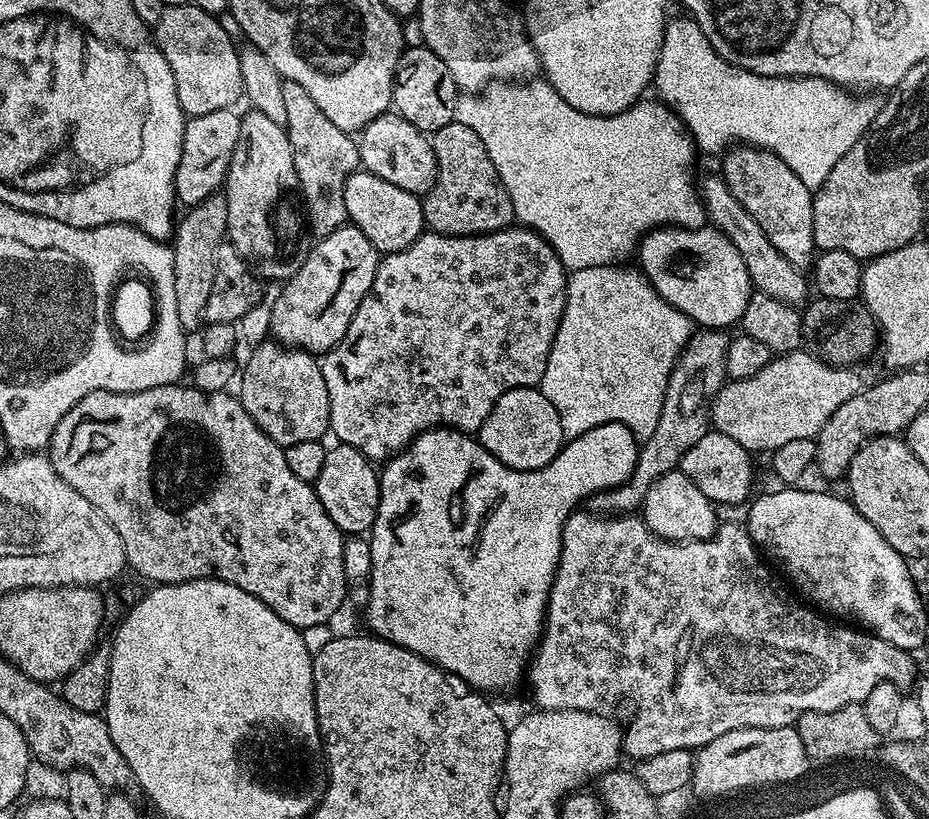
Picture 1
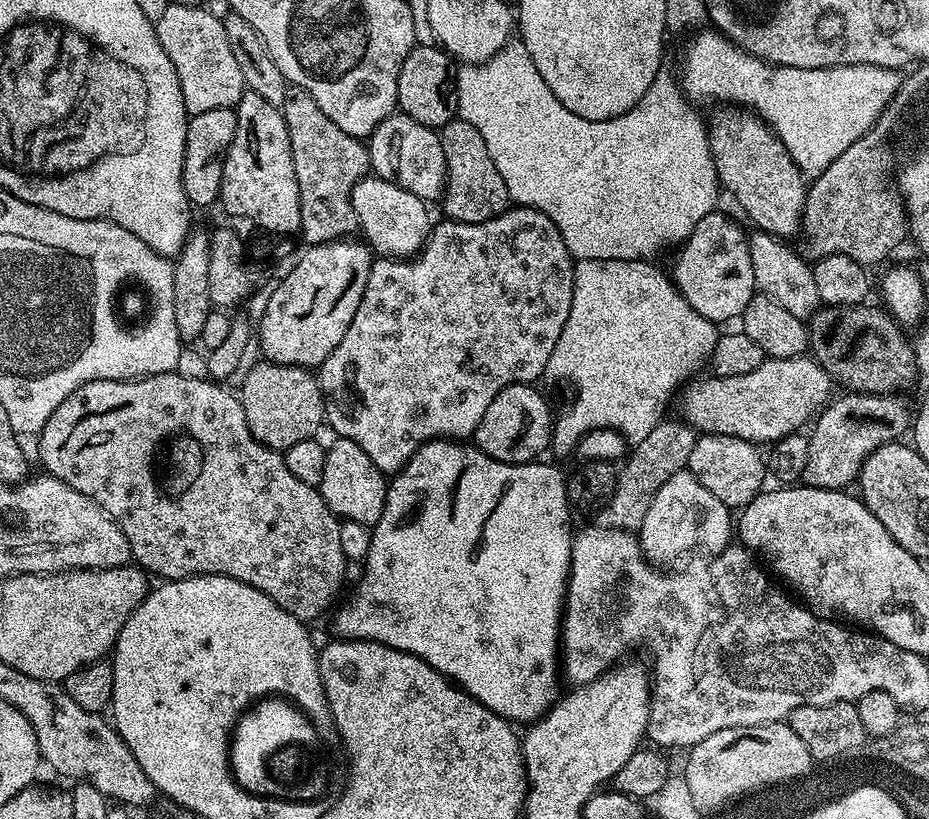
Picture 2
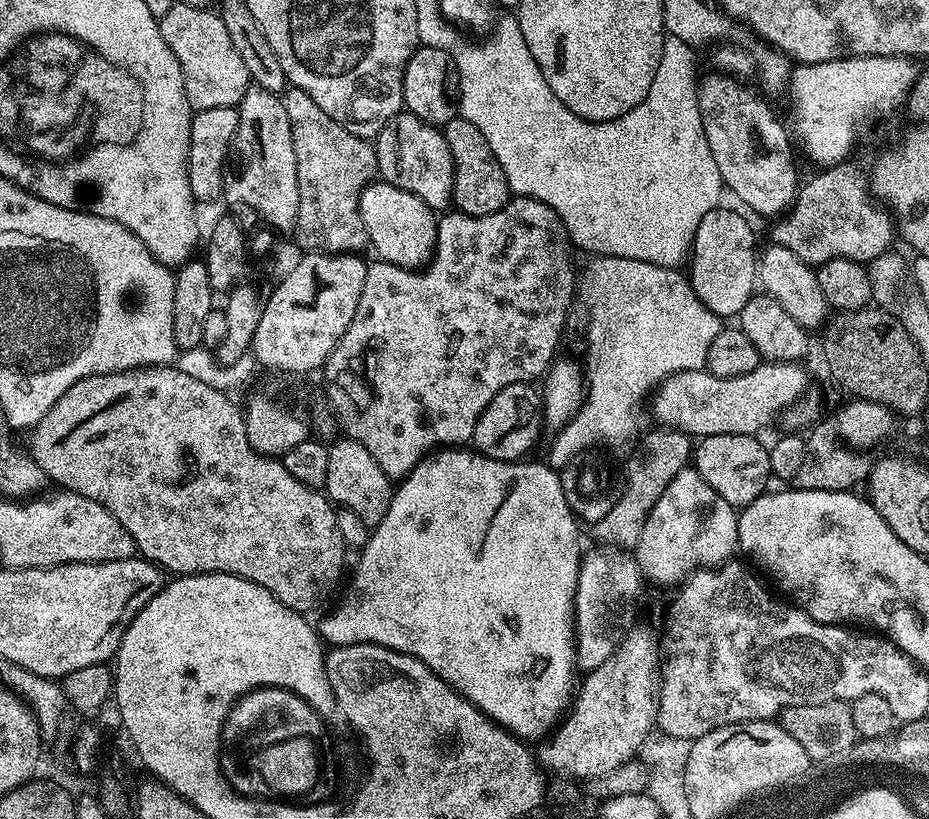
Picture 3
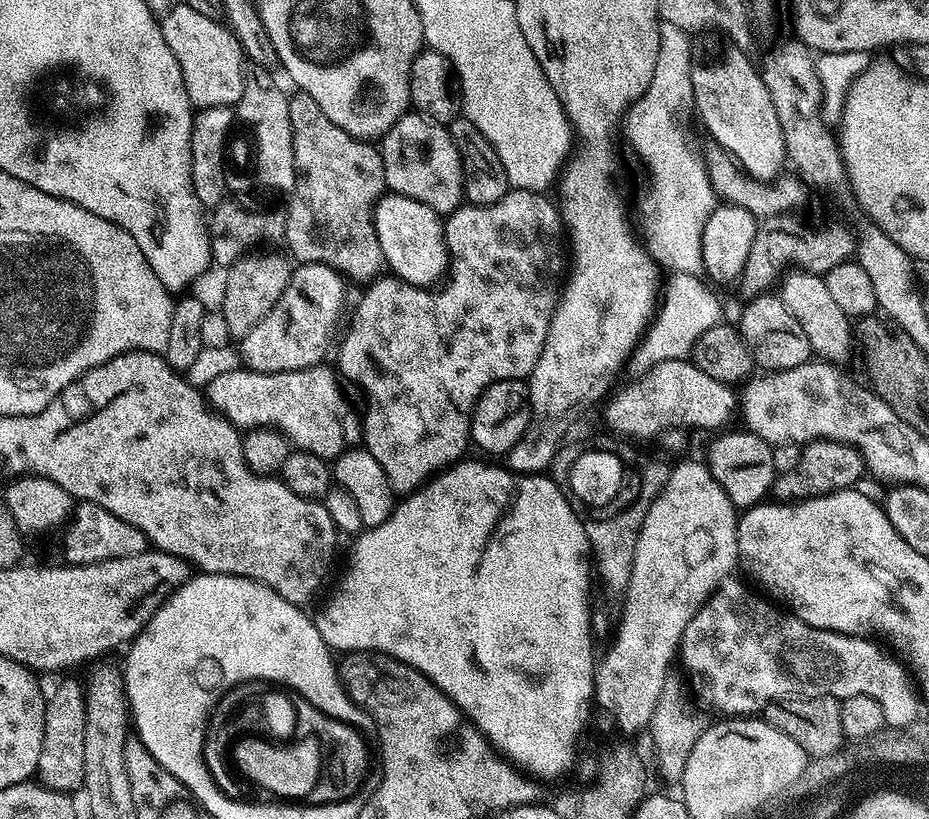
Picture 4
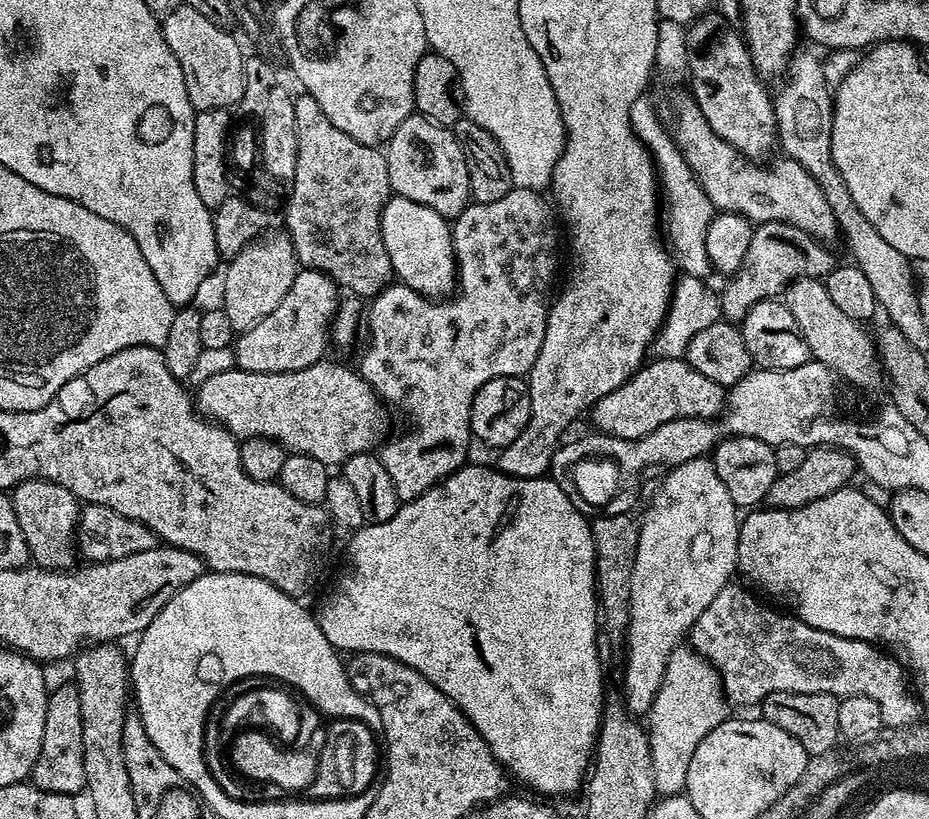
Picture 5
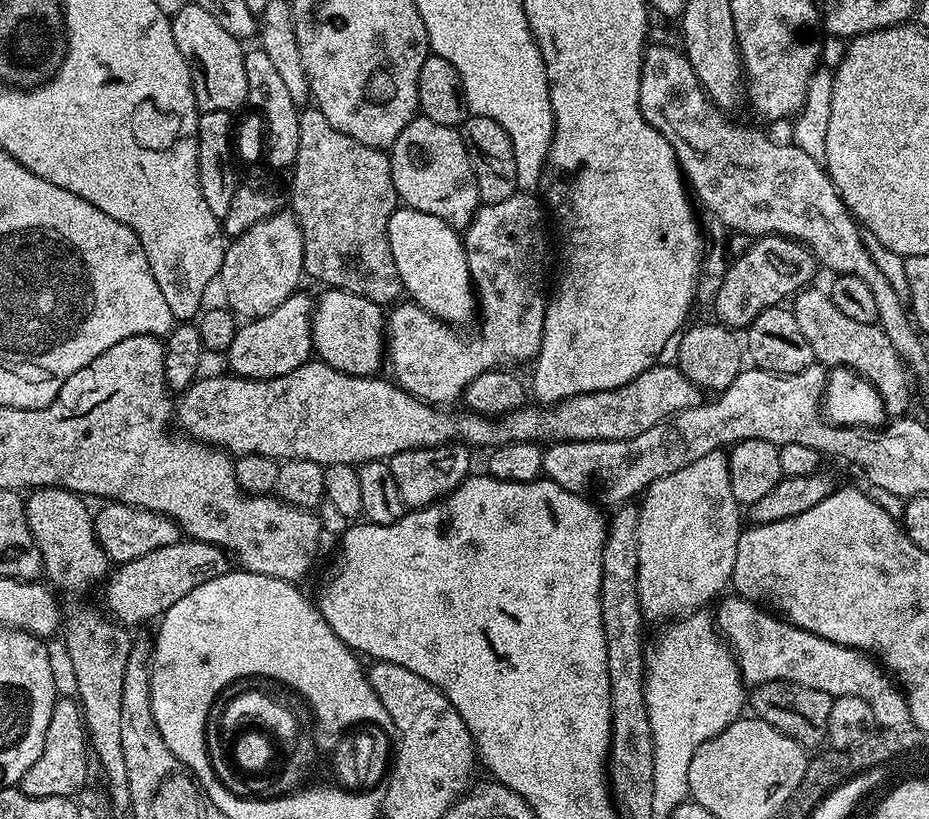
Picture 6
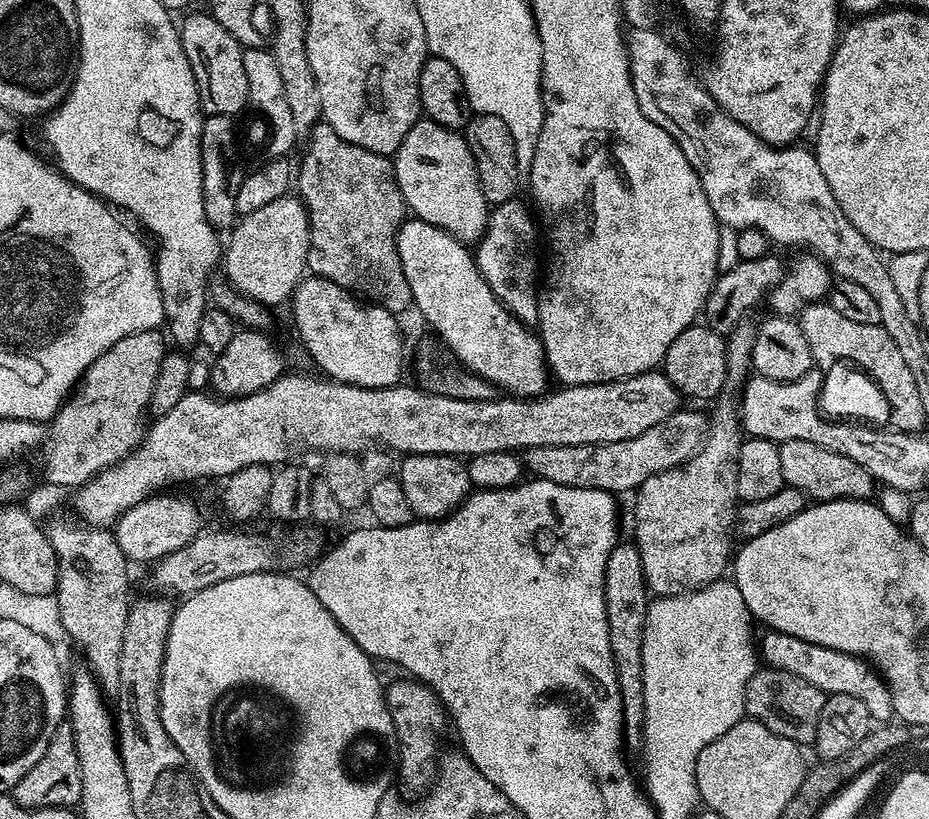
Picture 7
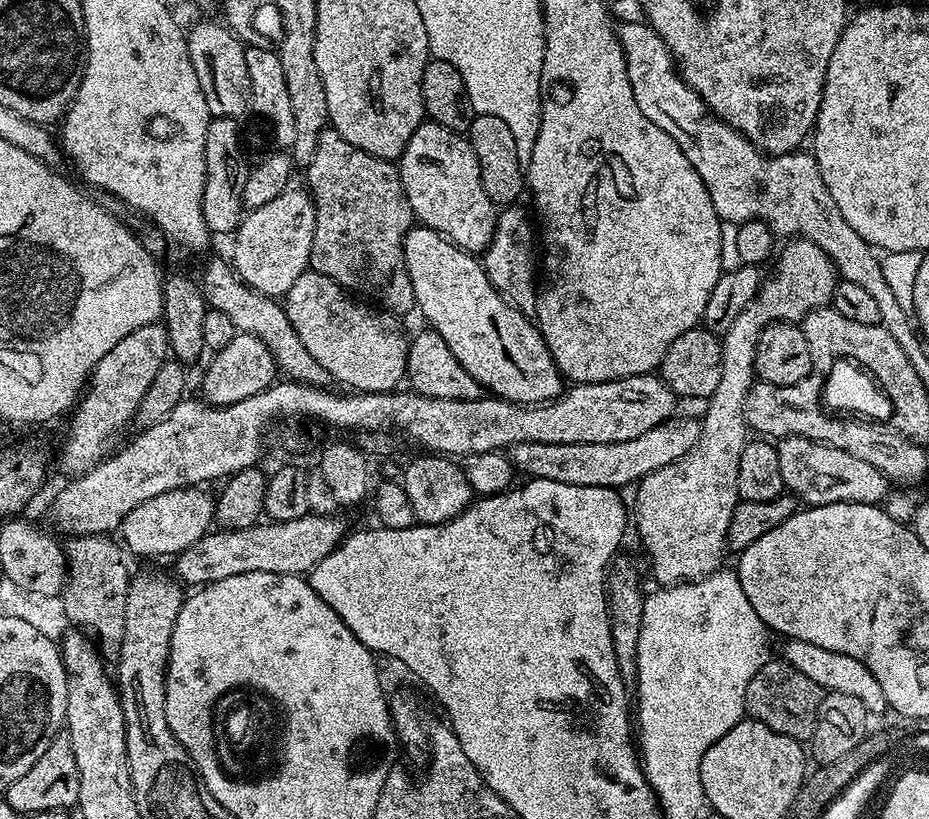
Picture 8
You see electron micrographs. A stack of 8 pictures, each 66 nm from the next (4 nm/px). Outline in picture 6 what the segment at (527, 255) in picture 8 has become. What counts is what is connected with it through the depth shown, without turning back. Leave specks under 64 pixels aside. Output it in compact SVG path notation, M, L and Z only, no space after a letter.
M517 190L510 198L505 198L502 202L494 202L493 204L481 204L477 208L474 218L468 223L468 227L463 229L462 243L464 245L464 253L466 254L466 262L468 269L472 275L472 287L475 291L478 301L478 320L480 318L480 332L476 332L473 336L463 336L462 331L457 330L453 325L444 323L436 316L432 316L425 308L419 308L411 302L400 302L395 305L387 313L386 316L386 364L392 367L390 373L391 379L402 390L406 390L411 396L418 397L419 400L426 400L430 404L437 406L448 406L451 400L459 401L463 397L466 386L470 382L474 382L474 378L478 378L478 374L483 372L491 372L493 370L503 369L511 360L528 360L535 361L536 355L540 353L542 346L542 334L544 333L544 309L546 307L546 288L544 292L544 263L548 260L548 236L544 233L544 216L546 220L546 212L542 207L541 201L536 200L531 191Z

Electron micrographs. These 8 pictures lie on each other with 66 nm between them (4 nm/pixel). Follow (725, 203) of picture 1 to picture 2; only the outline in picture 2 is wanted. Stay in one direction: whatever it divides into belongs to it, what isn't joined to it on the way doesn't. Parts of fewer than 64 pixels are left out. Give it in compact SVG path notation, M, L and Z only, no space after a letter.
M753 231L748 236L750 260L753 262L755 287L766 298L778 302L794 318L807 321L821 307L818 289L814 283L812 264L799 251L791 252L783 239L774 237L768 232Z

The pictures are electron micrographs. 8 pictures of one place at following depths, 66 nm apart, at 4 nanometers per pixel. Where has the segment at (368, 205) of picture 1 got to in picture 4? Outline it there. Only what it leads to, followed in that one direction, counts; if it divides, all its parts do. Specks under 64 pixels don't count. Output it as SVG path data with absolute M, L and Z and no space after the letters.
M385 194L376 204L372 221L378 232L378 242L382 245L385 265L407 284L432 286L447 273L448 247L444 241L444 220L430 210L430 206L422 206L422 202L409 196Z

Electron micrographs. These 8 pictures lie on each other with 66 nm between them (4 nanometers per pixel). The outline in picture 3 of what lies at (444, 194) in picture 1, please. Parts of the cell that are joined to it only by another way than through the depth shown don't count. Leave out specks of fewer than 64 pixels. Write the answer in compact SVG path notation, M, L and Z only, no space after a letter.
M457 118L443 125L442 131L454 162L452 204L467 216L485 216L494 214L494 210L502 210L510 199L508 179L506 174L502 174L502 166L498 166L498 158L494 158L494 150L490 150L490 142L486 142L478 126L469 120Z

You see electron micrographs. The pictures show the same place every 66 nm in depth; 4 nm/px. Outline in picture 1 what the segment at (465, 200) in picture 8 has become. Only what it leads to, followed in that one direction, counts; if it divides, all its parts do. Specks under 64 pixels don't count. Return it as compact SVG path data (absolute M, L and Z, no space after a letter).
M395 110L383 112L360 129L358 143L363 171L398 186L398 190L406 190L418 197L423 197L425 192L432 189L436 181L436 159L432 141L425 133L410 126L410 122L406 122L406 118L402 118Z

